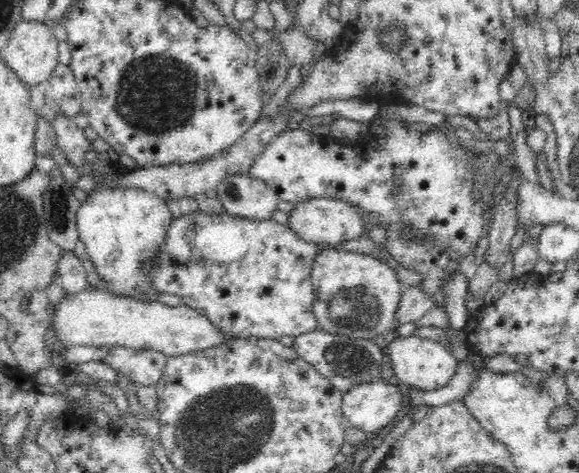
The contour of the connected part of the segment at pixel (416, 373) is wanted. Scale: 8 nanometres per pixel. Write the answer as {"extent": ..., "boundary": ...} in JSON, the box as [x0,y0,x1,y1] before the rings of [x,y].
{"extent":[384,335,457,390],"boundary":[[[398,335],[389,343],[384,352],[388,353],[392,361],[393,370],[400,386],[410,386],[422,390],[434,390],[440,386],[446,386],[448,381],[456,374],[457,361],[449,350],[441,343],[420,336]]]}

